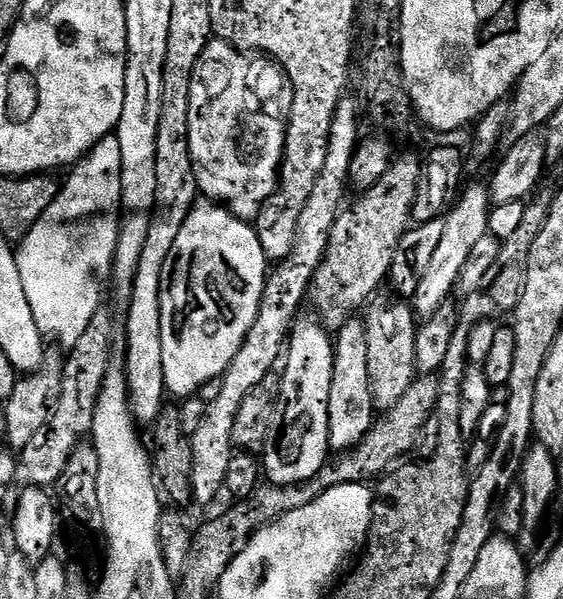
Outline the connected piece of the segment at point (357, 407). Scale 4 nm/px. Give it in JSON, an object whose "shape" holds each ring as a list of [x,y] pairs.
{"shape":[[[351,318],[334,340],[332,390],[328,394],[328,442],[334,454],[351,452],[365,438],[376,419],[372,386],[368,382],[368,338],[361,319]]]}

